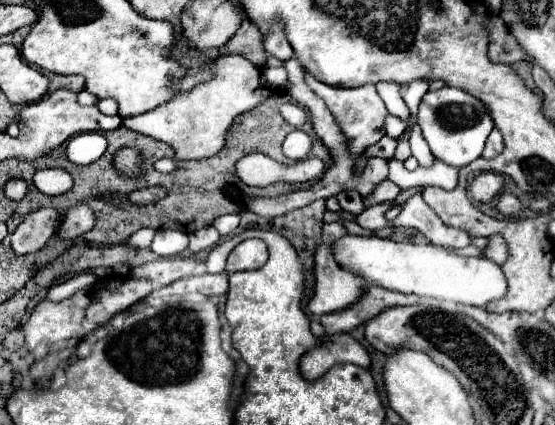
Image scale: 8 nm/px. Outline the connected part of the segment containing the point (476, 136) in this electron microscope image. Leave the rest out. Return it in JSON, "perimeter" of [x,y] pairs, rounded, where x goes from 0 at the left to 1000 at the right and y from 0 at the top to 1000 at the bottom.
{"perimeter":[[[800,202],[793,212],[764,221],[753,259],[753,292],[782,372],[818,395],[836,395],[840,386],[865,372],[872,334],[890,301],[890,287],[879,273],[872,245],[814,202]]]}

